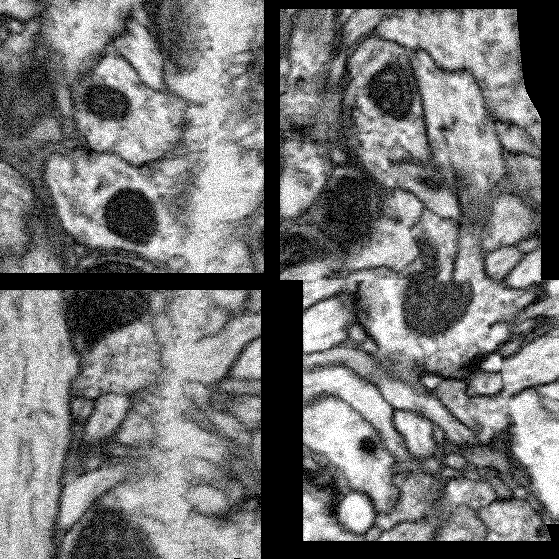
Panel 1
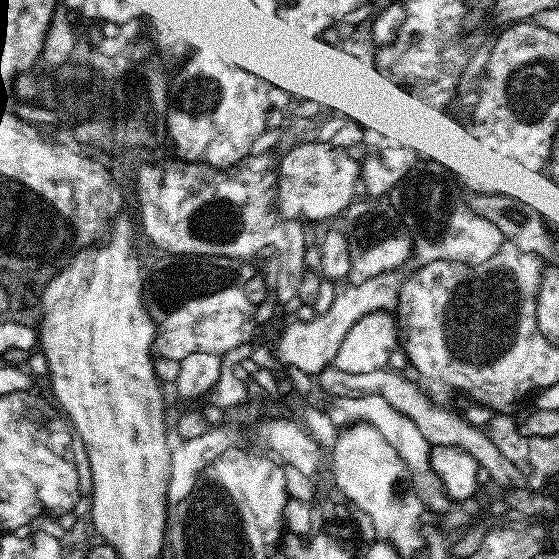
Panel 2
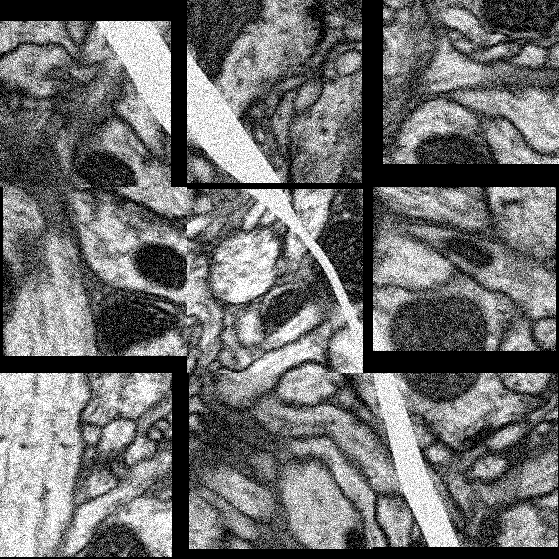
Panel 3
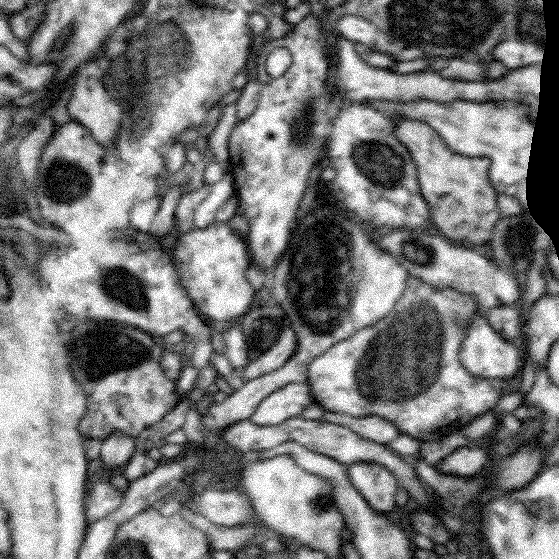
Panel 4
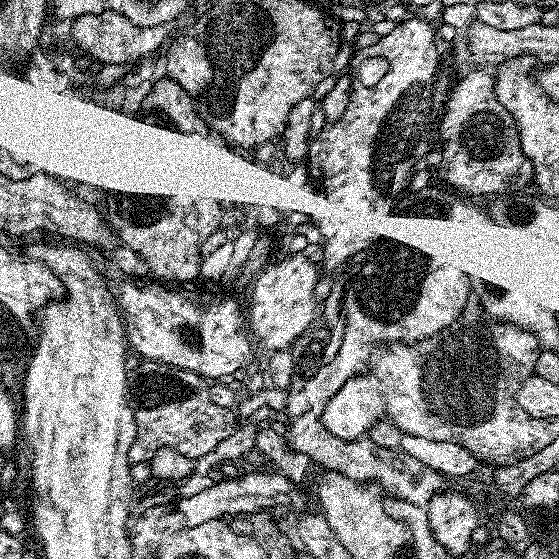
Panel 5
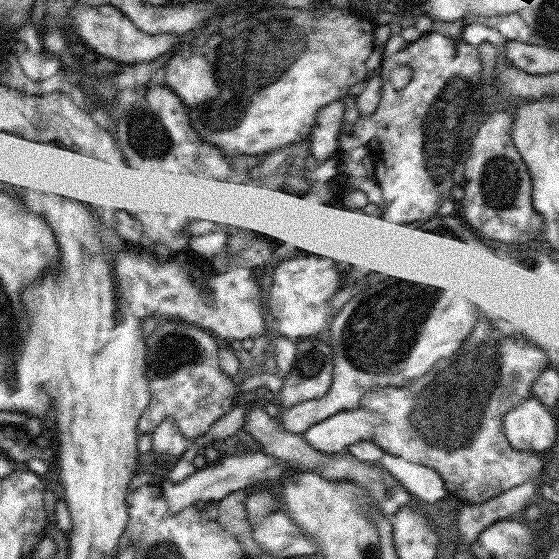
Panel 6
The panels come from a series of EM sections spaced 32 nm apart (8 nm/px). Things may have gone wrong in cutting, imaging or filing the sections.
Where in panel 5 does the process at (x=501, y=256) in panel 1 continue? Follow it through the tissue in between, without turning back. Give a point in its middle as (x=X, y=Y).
(x=549, y=367)

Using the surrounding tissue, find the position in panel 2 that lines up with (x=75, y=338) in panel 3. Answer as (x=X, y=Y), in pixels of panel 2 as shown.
(x=119, y=292)

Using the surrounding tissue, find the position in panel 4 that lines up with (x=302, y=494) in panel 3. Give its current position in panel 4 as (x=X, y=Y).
(x=267, y=486)

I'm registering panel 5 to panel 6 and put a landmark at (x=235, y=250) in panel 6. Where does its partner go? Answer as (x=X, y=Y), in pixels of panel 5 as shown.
(x=240, y=257)

